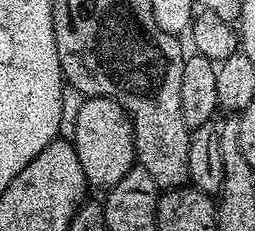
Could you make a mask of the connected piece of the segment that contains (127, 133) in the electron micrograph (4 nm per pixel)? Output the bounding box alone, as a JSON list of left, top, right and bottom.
[73,98,136,187]

